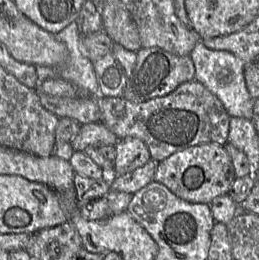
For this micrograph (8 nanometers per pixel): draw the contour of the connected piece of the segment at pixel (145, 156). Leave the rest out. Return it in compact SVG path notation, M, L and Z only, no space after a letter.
M134 137L120 139L115 145L114 175L125 175L145 165L151 155L146 144Z

